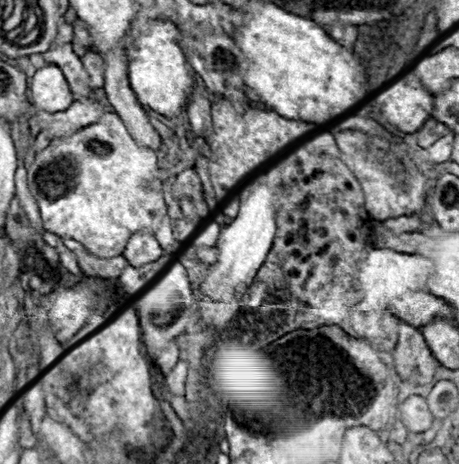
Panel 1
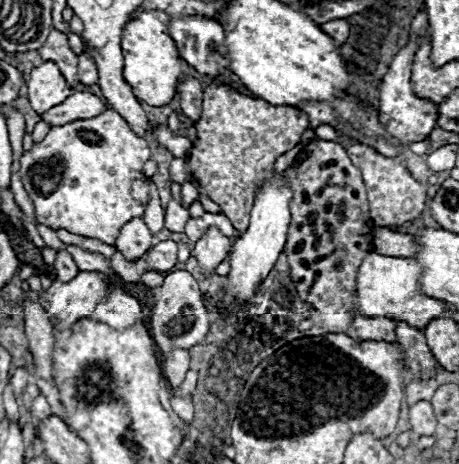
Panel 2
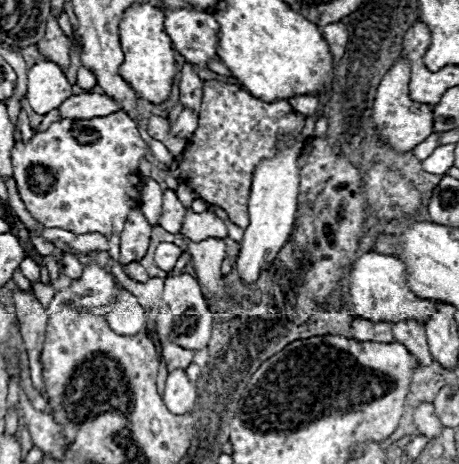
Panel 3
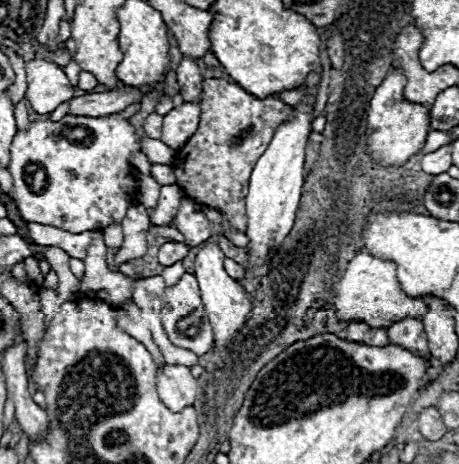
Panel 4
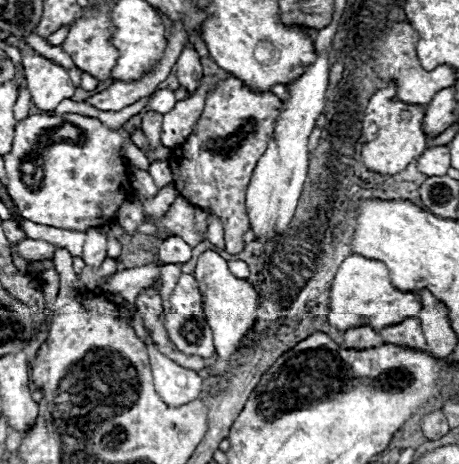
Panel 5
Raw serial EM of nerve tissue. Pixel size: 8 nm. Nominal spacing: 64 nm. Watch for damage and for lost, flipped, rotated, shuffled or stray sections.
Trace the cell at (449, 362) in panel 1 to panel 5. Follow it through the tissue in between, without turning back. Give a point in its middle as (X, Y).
(435, 320)

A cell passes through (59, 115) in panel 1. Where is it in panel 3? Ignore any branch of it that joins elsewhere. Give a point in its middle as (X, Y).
(98, 106)

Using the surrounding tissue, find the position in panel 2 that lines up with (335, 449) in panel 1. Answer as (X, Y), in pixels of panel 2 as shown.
(339, 454)

